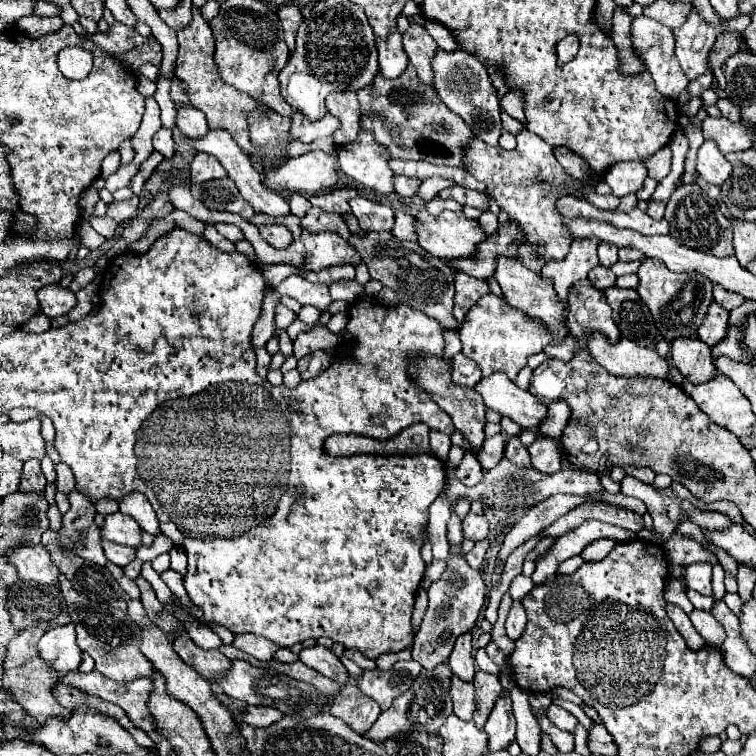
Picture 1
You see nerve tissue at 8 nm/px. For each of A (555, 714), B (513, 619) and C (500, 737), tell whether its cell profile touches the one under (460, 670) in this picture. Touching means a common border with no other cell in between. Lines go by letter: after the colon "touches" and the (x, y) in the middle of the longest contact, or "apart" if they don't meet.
A: apart
B: apart
C: apart

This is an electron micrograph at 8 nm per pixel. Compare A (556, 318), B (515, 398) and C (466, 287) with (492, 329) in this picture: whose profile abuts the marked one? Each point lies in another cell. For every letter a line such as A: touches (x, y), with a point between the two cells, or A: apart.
A: touches (531, 316)
B: touches (501, 372)
C: touches (473, 305)

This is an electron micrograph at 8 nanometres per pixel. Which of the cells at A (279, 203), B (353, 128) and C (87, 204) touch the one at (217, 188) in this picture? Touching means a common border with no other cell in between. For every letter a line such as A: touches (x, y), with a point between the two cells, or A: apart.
A: touches (242, 194)
B: apart
C: apart

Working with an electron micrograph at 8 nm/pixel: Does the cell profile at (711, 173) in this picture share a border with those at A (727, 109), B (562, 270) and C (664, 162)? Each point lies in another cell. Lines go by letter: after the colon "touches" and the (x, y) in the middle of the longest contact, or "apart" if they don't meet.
A: apart
B: apart
C: apart

